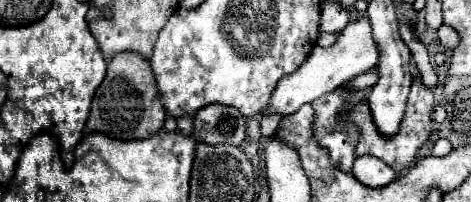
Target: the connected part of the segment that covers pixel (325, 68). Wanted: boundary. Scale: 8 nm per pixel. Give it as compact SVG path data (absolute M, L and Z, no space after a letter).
M358 19L358 21L350 21L342 35L338 37L338 41L332 47L314 47L310 51L310 55L306 57L306 61L290 75L284 75L284 79L278 81L268 109L264 109L264 113L268 115L290 115L296 113L302 105L316 101L318 97L338 89L340 85L348 83L350 79L354 79L360 73L366 73L368 69L374 69L378 61L378 47L372 39L372 29L370 29L370 21L368 19Z

